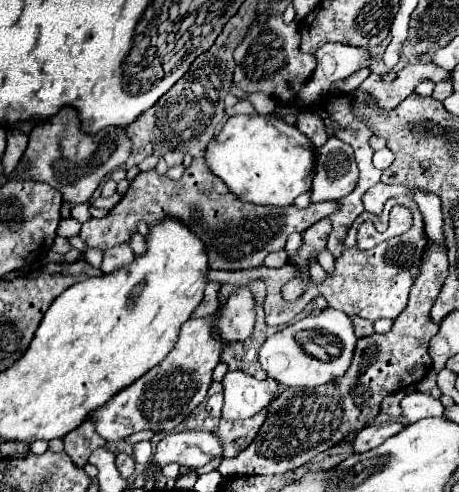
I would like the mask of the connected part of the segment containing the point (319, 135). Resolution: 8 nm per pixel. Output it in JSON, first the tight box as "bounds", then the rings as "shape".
{"bounds":[297,110,329,148],"shape":[[[301,110],[299,112],[299,116],[297,116],[297,128],[299,128],[299,132],[303,132],[313,142],[315,148],[319,148],[329,138],[325,122],[321,120],[321,116],[311,114],[309,110]]]}

